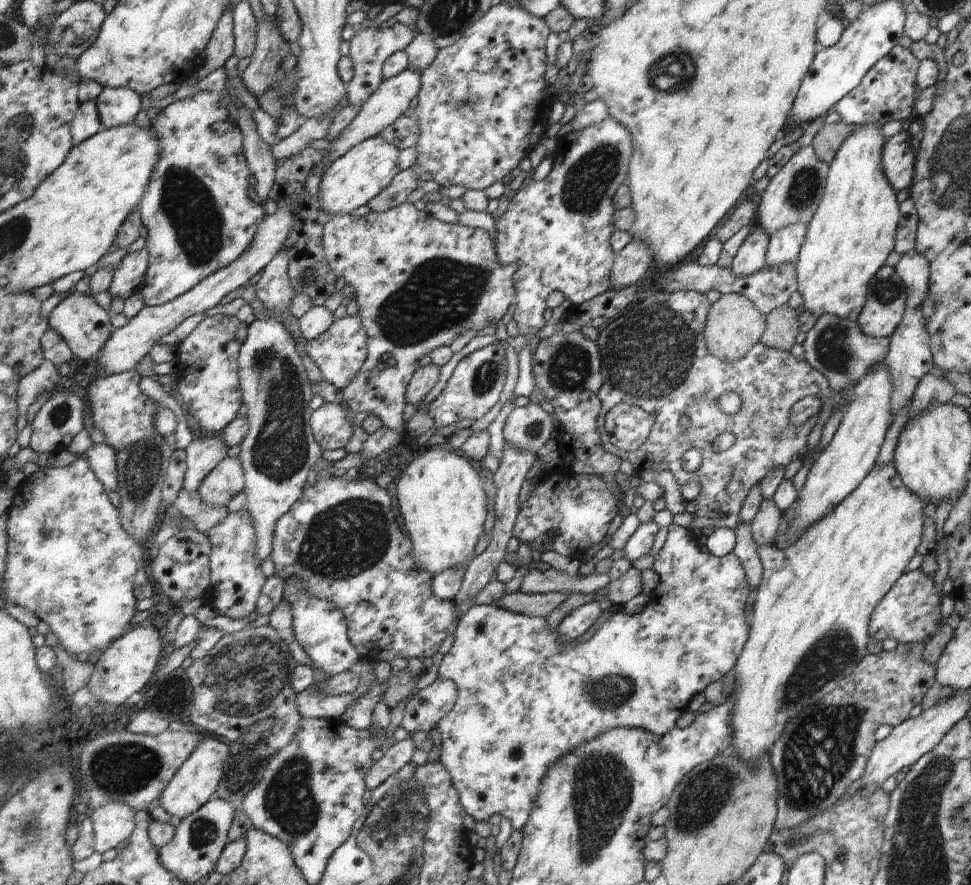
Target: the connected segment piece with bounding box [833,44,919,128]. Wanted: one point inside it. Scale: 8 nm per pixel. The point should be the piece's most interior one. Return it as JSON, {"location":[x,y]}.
{"location":[887,91]}

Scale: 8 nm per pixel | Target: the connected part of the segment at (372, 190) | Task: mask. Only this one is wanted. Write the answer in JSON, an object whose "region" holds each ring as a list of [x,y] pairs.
{"region":[[[383,136],[365,140],[357,144],[351,152],[347,152],[343,158],[339,158],[335,164],[329,166],[329,170],[323,174],[321,180],[321,196],[323,206],[333,214],[359,214],[367,208],[367,204],[377,198],[385,188],[391,186],[391,182],[397,178],[399,170],[399,150],[391,142],[387,142]]]}

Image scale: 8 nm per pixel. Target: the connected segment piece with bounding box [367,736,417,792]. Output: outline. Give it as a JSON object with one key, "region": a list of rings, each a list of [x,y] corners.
{"region":[[[407,736],[407,740],[403,742],[395,742],[389,750],[385,750],[385,756],[379,762],[375,762],[373,768],[369,770],[367,776],[369,790],[375,792],[385,780],[389,780],[397,772],[401,772],[407,764],[411,764],[415,752],[417,752],[417,742],[411,736]]]}

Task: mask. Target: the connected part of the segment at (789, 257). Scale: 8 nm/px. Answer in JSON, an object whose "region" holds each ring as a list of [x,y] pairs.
{"region":[[[793,224],[789,228],[775,232],[769,238],[769,246],[765,254],[765,268],[773,270],[773,268],[787,266],[787,264],[795,266],[799,258],[799,250],[805,242],[805,234],[807,234],[805,224]]]}

